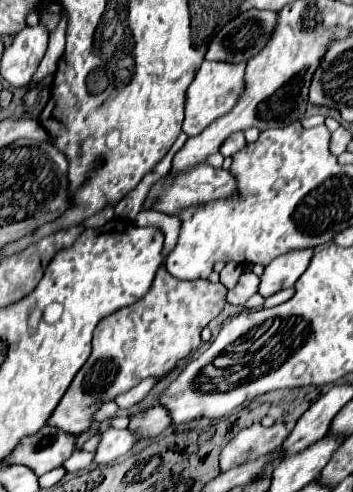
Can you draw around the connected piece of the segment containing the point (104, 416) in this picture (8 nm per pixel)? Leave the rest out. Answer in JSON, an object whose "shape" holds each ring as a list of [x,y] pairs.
{"shape":[[[115,402],[103,404],[103,406],[99,408],[99,412],[95,414],[95,420],[97,420],[97,422],[109,422],[111,418],[115,418],[115,416],[117,416],[117,410],[119,410],[119,406],[117,406]]]}

